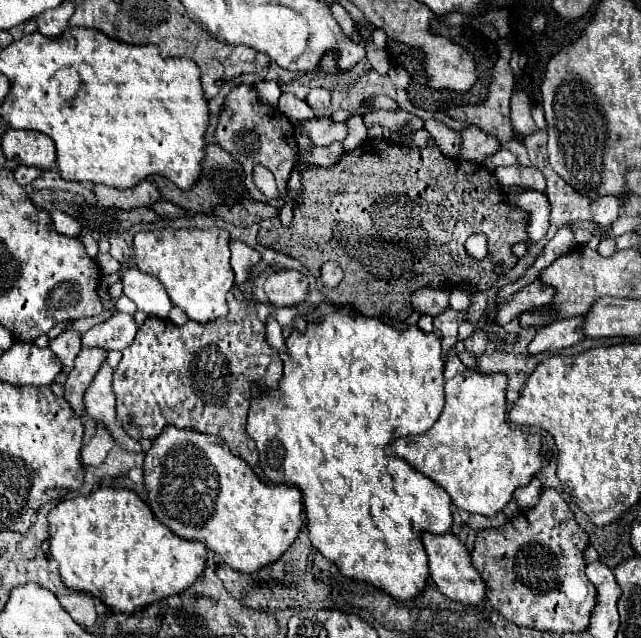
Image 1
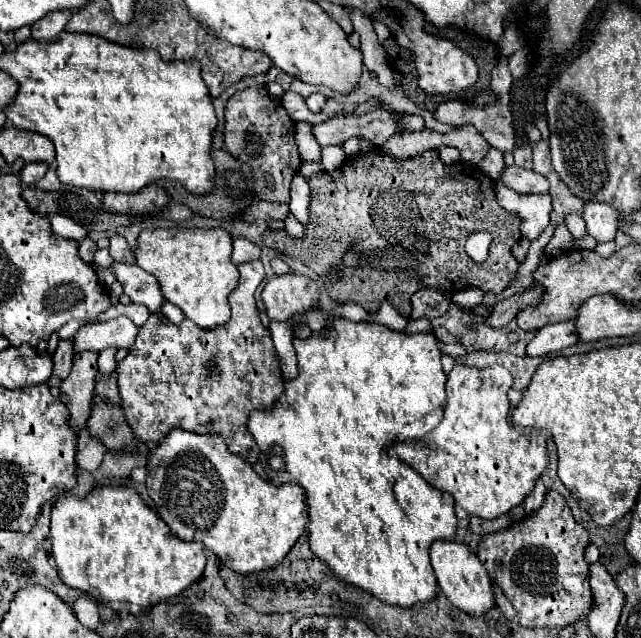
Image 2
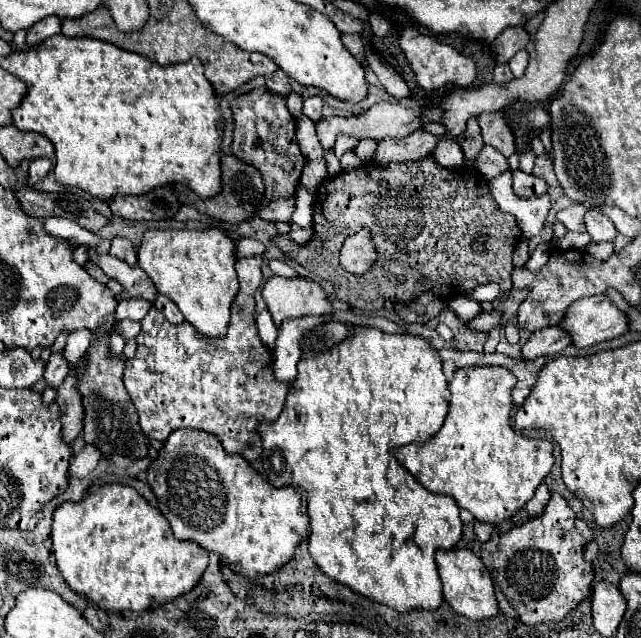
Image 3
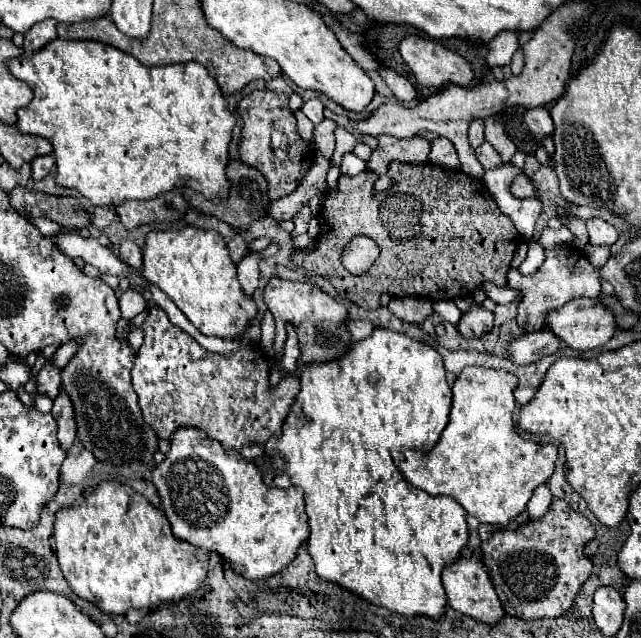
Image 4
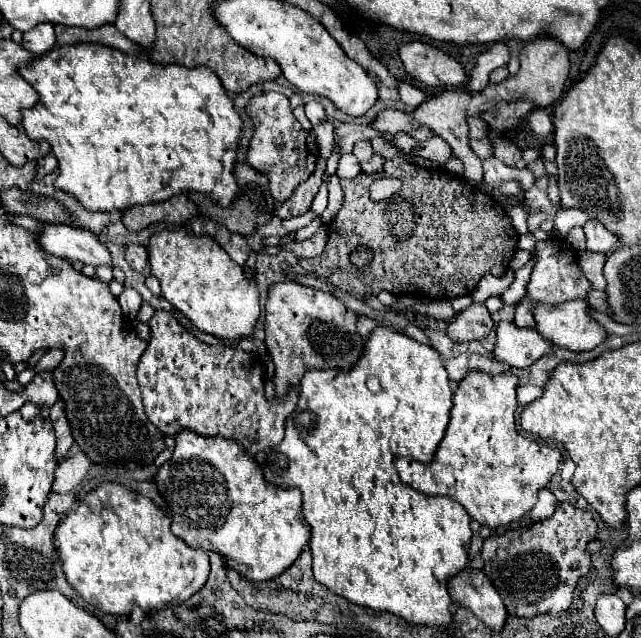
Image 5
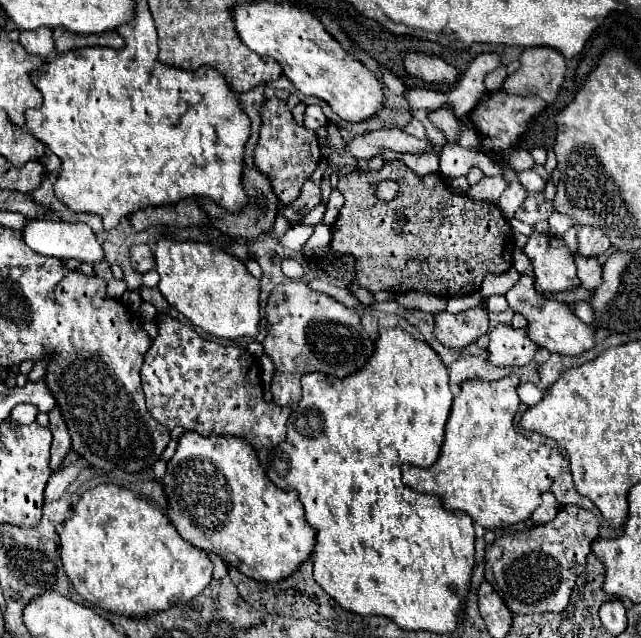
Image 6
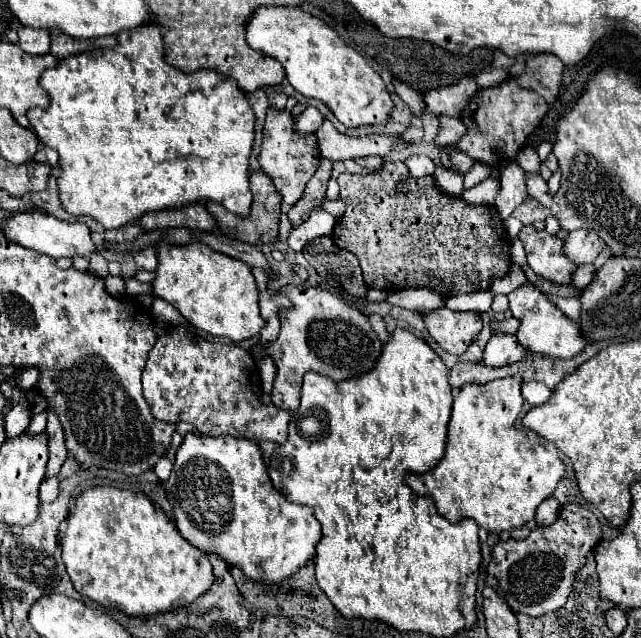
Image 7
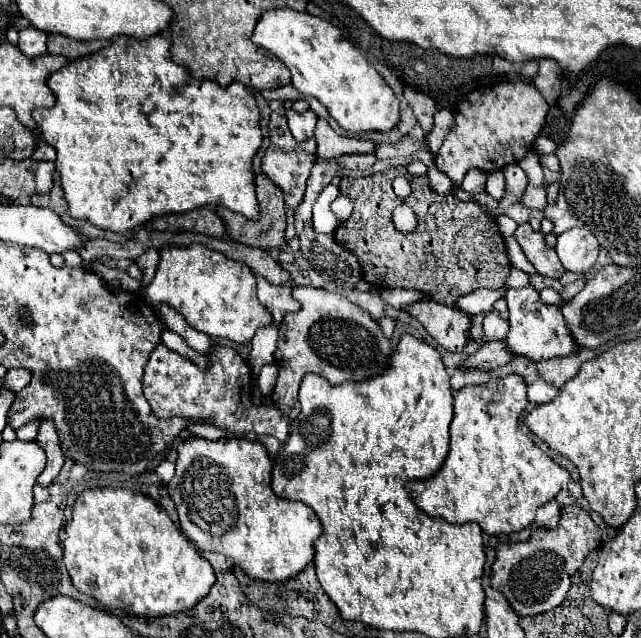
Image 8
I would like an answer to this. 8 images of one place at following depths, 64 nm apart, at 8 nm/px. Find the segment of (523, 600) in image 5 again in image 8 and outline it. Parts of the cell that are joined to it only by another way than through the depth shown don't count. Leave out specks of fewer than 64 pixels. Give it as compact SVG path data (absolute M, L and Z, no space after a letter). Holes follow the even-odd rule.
M564 506L554 530L538 528L526 542L506 542L496 546L496 562L490 586L506 596L518 616L536 616L558 608L570 590L570 580L584 564L586 556L600 546L600 528L580 506Z

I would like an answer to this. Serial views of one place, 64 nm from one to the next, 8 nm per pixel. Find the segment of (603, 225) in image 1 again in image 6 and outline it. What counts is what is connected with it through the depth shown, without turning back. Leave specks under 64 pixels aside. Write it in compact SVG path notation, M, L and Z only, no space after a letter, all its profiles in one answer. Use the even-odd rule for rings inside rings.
M578 228L578 254L582 256L600 256L604 254L612 242L600 228Z

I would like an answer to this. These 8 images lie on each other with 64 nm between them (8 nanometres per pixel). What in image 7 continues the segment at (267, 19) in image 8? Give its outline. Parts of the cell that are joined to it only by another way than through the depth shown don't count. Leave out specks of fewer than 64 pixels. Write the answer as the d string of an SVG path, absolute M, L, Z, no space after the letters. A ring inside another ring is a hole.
M260 6L246 20L244 28L246 28L244 30L246 42L250 48L278 60L284 66L286 78L294 86L294 90L306 98L322 100L344 126L382 124L388 118L392 110L392 100L382 78L366 64L366 60L356 50L348 50L348 46L340 40L340 36L330 26L326 26L320 18L310 16L308 12L292 6Z

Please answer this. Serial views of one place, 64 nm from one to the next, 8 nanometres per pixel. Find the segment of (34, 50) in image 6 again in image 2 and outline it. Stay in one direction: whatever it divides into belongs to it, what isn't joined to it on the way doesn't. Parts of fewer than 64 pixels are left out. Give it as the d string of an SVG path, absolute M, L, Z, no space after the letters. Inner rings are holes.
M56 10L56 12L48 12L48 16L40 18L36 24L32 24L32 36L36 40L50 40L54 36L58 36L64 26L68 24L72 12L70 10Z

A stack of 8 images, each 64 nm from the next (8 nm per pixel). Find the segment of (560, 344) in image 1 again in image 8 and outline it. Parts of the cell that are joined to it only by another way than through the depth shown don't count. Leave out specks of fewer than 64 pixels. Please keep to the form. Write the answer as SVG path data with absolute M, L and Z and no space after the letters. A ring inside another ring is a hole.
M492 340L492 342L486 342L478 352L474 352L462 364L462 368L492 370L492 368L498 368L502 364L508 364L512 358L516 358L516 354L508 352L508 344L504 344L504 340Z

